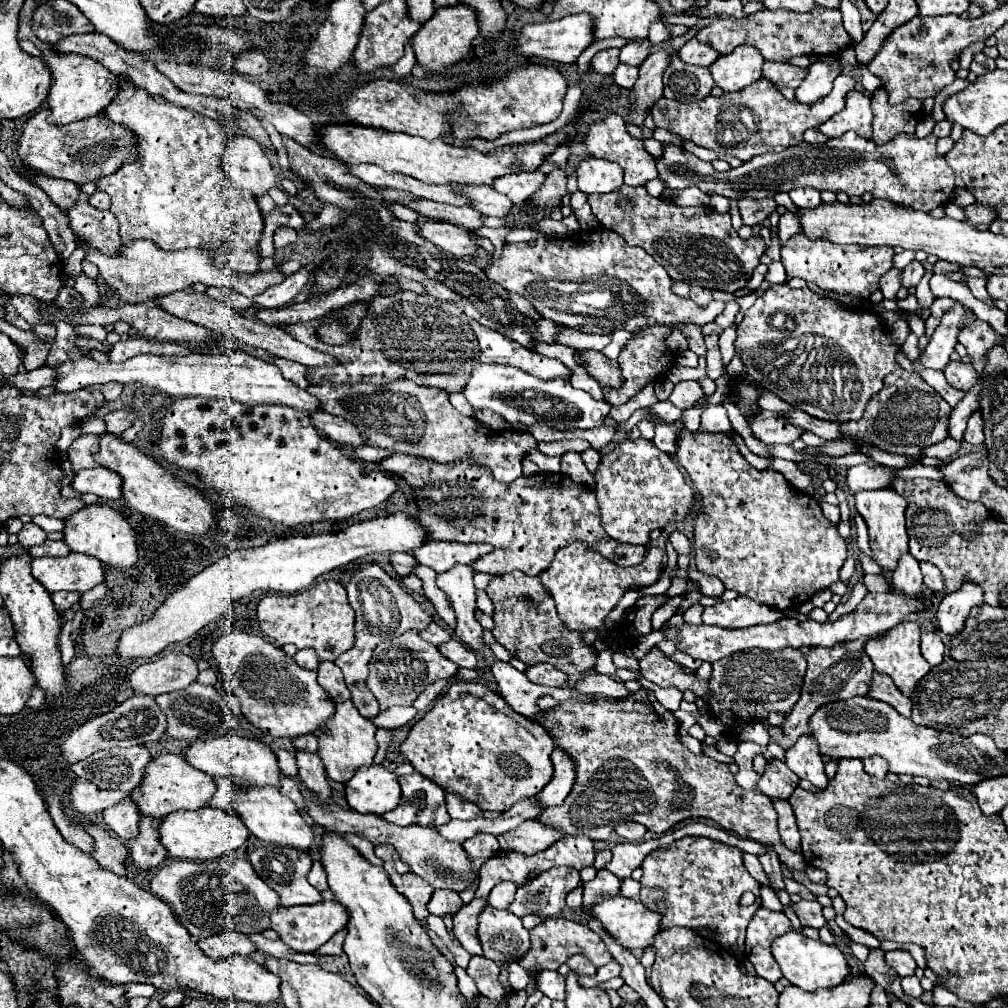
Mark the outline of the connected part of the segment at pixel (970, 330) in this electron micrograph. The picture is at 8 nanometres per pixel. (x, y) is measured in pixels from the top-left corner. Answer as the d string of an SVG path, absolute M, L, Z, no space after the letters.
M974 321L964 329L960 329L958 333L958 341L968 349L968 355L972 357L972 365L980 375L984 369L984 355L998 339L1004 339L1004 337L998 337L996 331L984 321Z

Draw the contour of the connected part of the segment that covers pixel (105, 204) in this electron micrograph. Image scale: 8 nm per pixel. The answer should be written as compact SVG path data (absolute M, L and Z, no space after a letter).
M96 191L94 195L90 195L90 205L98 209L110 209L110 195L104 191Z

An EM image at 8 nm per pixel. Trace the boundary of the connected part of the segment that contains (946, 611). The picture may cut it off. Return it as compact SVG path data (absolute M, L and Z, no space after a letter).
M964 581L960 589L954 593L946 593L940 601L940 607L936 611L940 629L946 635L956 635L962 631L962 625L966 621L966 613L984 603L984 589L978 583Z

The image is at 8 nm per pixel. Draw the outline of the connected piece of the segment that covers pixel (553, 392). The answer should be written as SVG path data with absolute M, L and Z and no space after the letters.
M478 363L474 365L468 383L462 389L462 395L474 409L492 409L502 415L508 423L524 425L546 425L554 429L590 429L602 425L604 417L610 411L610 403L594 401L586 391L574 389L568 381L540 381L538 377L524 373L512 365L496 363Z

